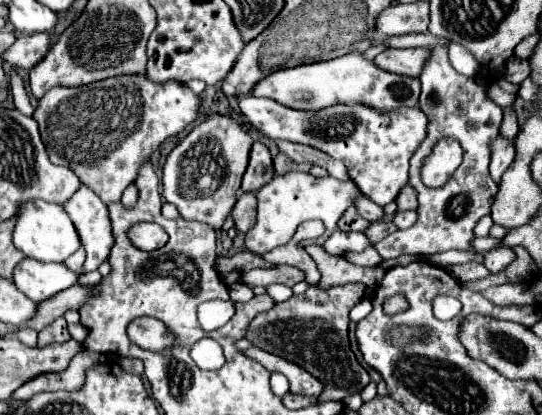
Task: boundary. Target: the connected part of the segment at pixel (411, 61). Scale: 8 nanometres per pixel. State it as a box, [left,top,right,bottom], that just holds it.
[374,48,428,76]

